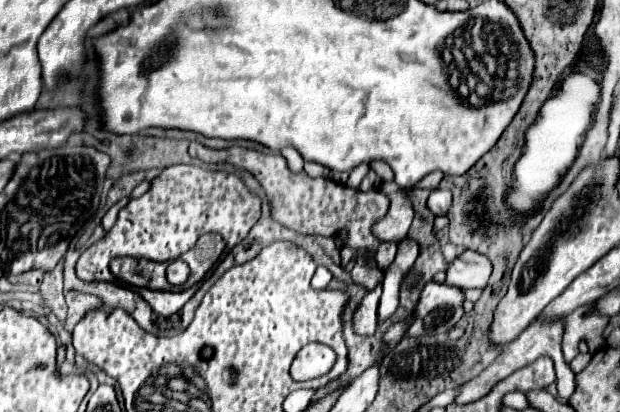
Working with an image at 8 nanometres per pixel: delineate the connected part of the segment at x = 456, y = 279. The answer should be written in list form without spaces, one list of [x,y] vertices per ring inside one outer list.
[[[464,251],[448,267],[446,283],[452,283],[462,289],[484,289],[492,273],[490,259],[476,251]]]

